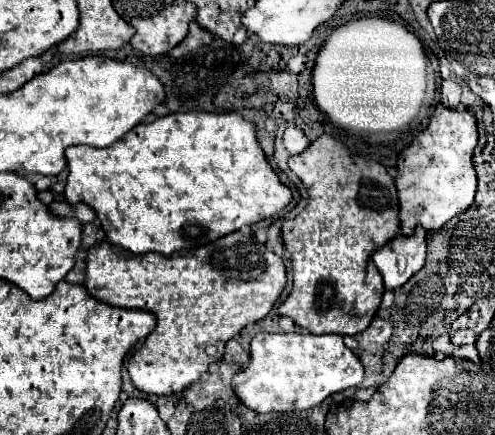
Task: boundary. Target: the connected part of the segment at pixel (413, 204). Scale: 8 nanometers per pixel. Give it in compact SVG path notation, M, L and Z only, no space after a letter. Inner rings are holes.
M437 105L429 125L413 139L413 143L401 151L397 159L397 193L401 203L401 233L413 235L413 229L421 225L427 231L441 229L445 221L463 213L475 197L477 175L473 167L473 151L479 141L477 119L469 109L449 109Z

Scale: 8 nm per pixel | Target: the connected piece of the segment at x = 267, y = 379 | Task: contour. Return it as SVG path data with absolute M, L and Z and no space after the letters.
M259 333L251 341L251 365L233 377L233 391L249 409L257 413L271 411L297 411L311 409L325 401L329 395L359 387L363 381L363 363L349 347L345 347L341 335L311 335L311 333Z

